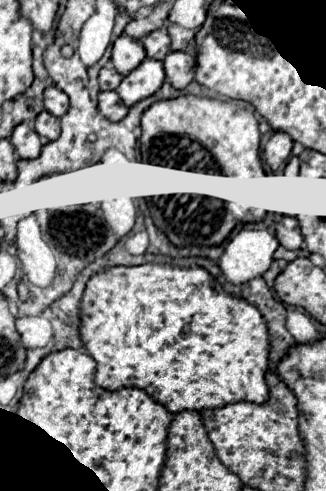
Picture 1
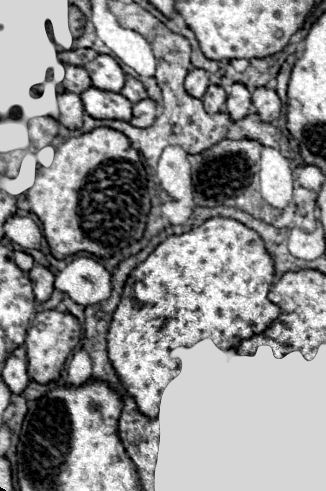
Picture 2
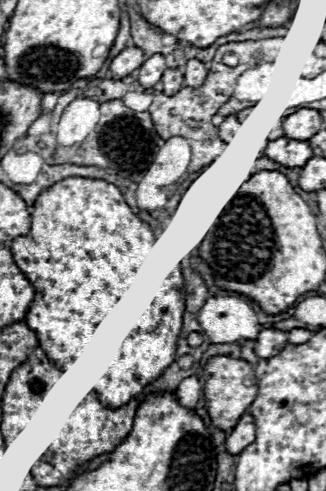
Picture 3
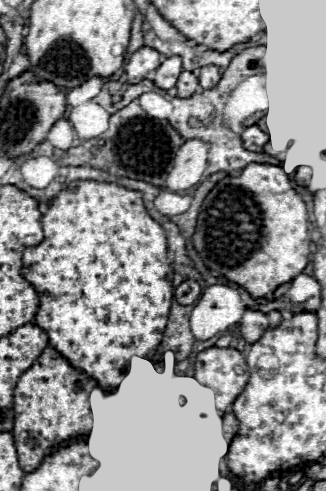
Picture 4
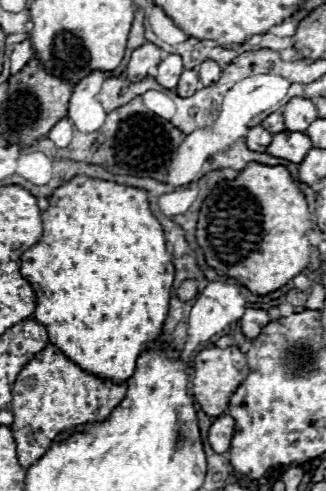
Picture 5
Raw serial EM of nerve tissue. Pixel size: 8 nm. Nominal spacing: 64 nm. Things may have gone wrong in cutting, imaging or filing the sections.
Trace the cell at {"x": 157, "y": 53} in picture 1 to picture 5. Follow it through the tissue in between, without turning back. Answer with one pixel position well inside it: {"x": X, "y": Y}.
{"x": 322, "y": 133}

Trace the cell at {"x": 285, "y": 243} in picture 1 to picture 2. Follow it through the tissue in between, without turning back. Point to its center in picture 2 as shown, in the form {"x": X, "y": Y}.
{"x": 41, "y": 279}

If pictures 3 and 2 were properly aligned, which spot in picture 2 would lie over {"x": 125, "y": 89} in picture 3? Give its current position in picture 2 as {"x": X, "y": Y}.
{"x": 253, "y": 125}

